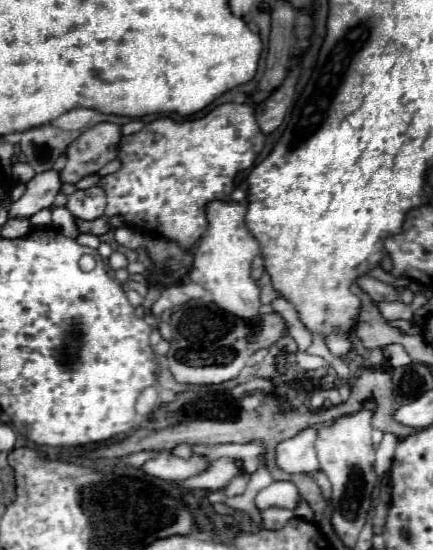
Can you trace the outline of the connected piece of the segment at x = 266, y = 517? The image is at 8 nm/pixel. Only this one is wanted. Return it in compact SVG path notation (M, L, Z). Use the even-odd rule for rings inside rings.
M265 509L261 511L261 517L263 517L263 527L279 529L293 517L293 513L289 509Z

